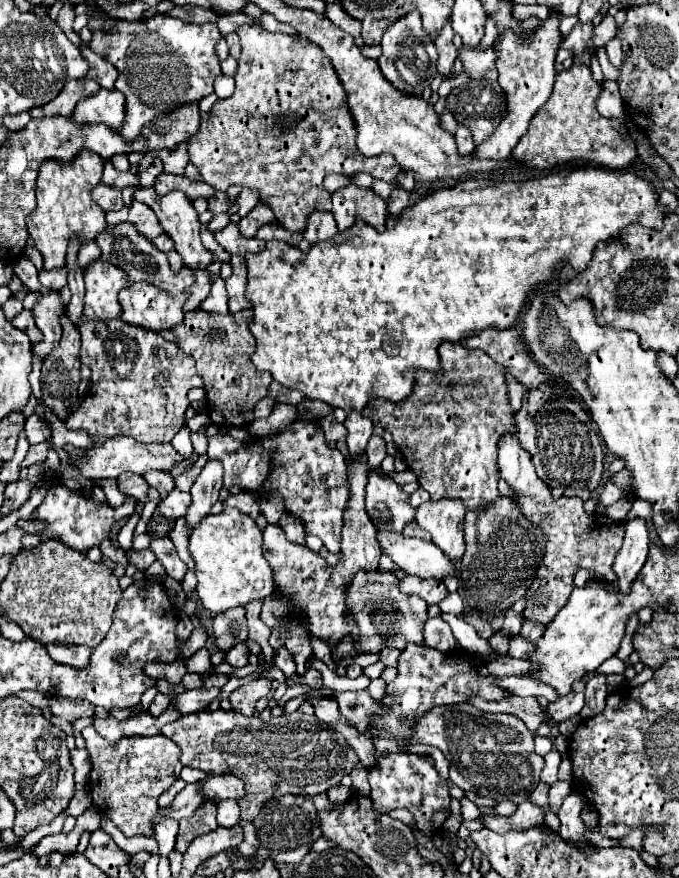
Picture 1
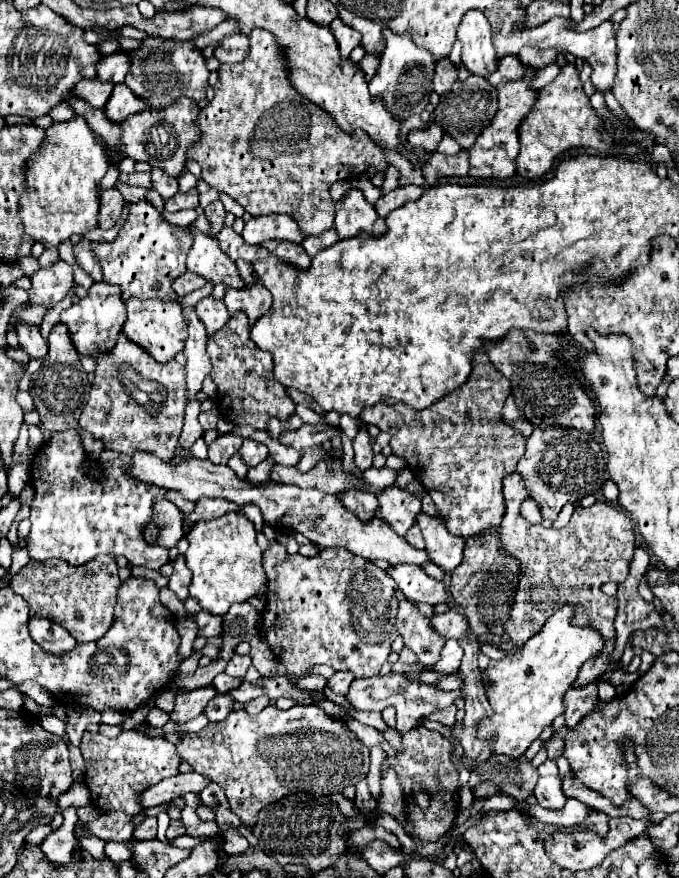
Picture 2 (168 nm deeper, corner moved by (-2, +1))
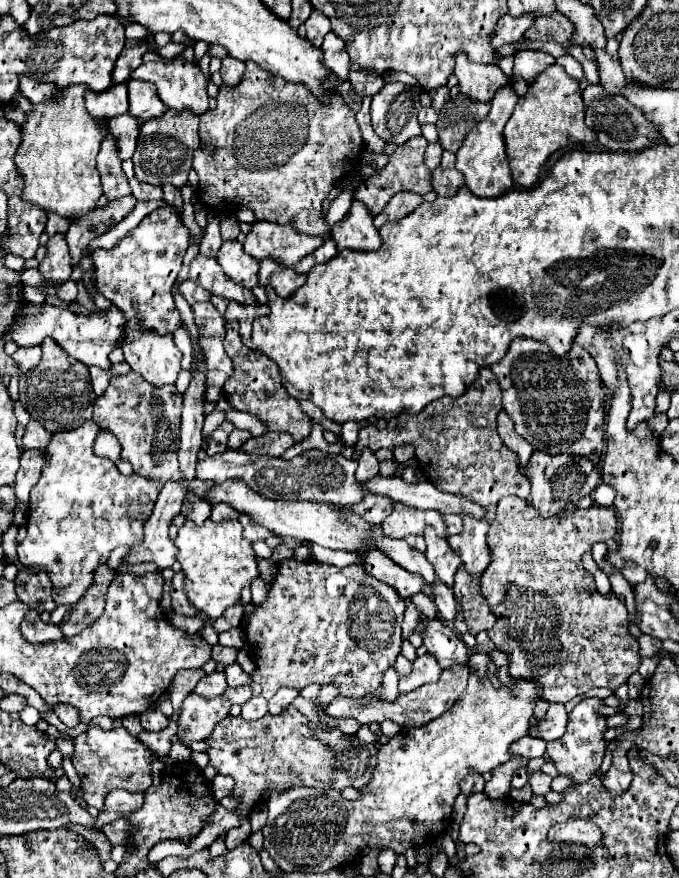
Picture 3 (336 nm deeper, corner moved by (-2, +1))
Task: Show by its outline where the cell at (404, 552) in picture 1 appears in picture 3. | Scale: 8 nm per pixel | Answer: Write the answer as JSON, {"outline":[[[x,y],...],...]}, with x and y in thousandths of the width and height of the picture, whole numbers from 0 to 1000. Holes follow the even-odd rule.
{"outline":[[[336,547],[330,551],[318,551],[306,567],[309,574],[324,574],[333,572],[336,576],[348,579],[351,583],[362,583],[371,588],[374,595],[383,599],[406,606],[409,610],[427,610],[445,617],[462,617],[477,624],[489,626],[510,626],[510,629],[527,629],[536,626],[539,622],[551,622],[545,617],[545,597],[536,595],[527,585],[521,585],[515,579],[498,579],[492,574],[468,574],[468,572],[421,572],[421,569],[398,569],[365,554],[353,547]]]}

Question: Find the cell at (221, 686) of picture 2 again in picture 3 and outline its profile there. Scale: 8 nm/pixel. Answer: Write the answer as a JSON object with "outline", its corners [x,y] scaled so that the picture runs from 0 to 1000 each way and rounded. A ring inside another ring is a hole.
{"outline":[[[351,781],[351,784],[336,784],[333,786],[333,795],[342,800],[342,802],[359,802],[371,795],[371,786],[368,781]]]}

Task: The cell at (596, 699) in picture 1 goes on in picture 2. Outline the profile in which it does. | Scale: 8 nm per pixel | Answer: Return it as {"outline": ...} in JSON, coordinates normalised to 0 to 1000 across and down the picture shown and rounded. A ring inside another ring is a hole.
{"outline":[[[866,779],[860,784],[839,784],[834,790],[834,827],[845,829],[878,802],[881,797],[881,784],[878,779]]]}

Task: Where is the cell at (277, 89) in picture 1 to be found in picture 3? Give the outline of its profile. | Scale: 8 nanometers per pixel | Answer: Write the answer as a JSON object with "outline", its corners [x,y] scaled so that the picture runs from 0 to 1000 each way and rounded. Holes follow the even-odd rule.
{"outline":[[[362,71],[356,93],[345,100],[324,98],[318,121],[295,134],[295,159],[318,164],[318,175],[286,173],[286,194],[295,203],[292,226],[306,237],[349,238],[362,235],[380,251],[427,255],[436,264],[454,269],[477,269],[480,251],[474,248],[474,230],[492,207],[530,189],[533,155],[518,123],[504,109],[486,112],[486,118],[465,112],[448,96],[418,93],[418,89],[395,84],[374,71]]]}

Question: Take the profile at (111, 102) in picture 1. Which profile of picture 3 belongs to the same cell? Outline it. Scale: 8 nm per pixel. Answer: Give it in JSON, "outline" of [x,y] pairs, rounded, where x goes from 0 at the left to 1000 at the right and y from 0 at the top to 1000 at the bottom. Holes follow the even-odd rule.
{"outline":[[[189,91],[186,96],[189,96],[194,132],[200,132],[206,137],[221,137],[221,134],[242,130],[242,125],[247,125],[247,121],[242,121],[242,116],[236,116],[236,112],[230,107],[230,98],[224,98],[221,93]]]}

